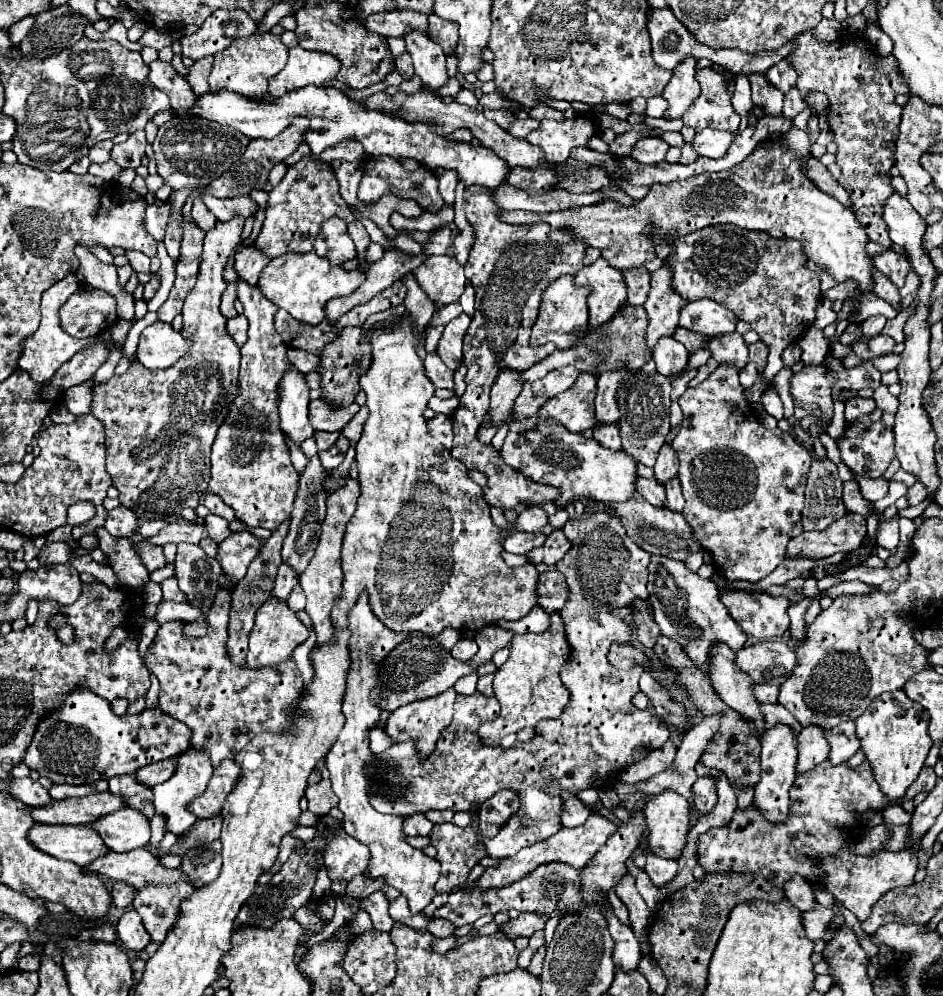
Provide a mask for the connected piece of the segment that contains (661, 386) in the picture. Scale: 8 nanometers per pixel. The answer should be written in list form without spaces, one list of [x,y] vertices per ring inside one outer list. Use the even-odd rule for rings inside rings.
[[[637,370],[635,374],[631,374],[627,380],[623,380],[619,392],[617,392],[617,404],[619,404],[619,430],[621,430],[621,440],[623,440],[623,450],[633,456],[637,462],[651,466],[657,460],[659,448],[665,442],[665,436],[669,434],[671,426],[669,426],[669,406],[671,406],[671,382],[669,378],[651,372],[645,374],[641,370]]]

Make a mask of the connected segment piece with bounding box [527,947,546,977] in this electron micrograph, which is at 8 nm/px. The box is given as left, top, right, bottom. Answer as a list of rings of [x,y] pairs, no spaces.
[[[541,947],[532,957],[531,963],[527,970],[533,975],[533,976],[539,976],[542,972],[543,968],[543,961],[546,955],[546,948]]]

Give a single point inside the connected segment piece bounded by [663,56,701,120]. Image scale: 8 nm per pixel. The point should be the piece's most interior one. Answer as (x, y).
(682, 90)

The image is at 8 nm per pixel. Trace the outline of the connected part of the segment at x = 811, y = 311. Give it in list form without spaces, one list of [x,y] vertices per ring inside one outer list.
[[[715,224],[701,230],[695,230],[687,236],[675,236],[671,242],[671,254],[665,258],[665,264],[673,270],[671,288],[685,300],[701,300],[713,298],[727,306],[739,320],[751,324],[751,328],[761,336],[761,340],[769,348],[769,362],[763,370],[765,380],[773,380],[773,376],[783,368],[781,352],[795,342],[803,330],[807,330],[815,320],[815,308],[821,298],[819,274],[811,272],[807,264],[807,256],[803,252],[803,242],[793,238],[773,238],[763,232],[741,230],[729,224]]]

